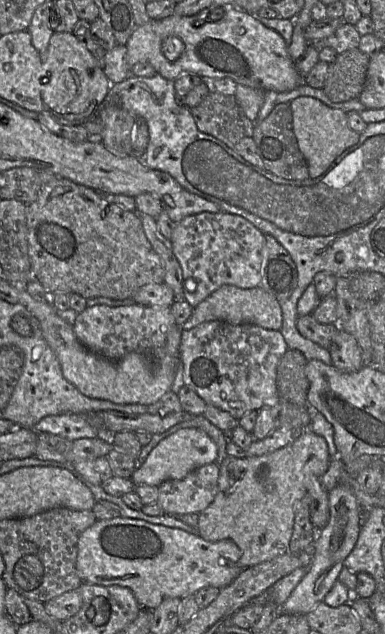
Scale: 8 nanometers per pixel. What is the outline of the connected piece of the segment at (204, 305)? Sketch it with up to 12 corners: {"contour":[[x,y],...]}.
{"contour":[[226,284],[193,309],[188,327],[220,320],[281,330],[262,286]]}

